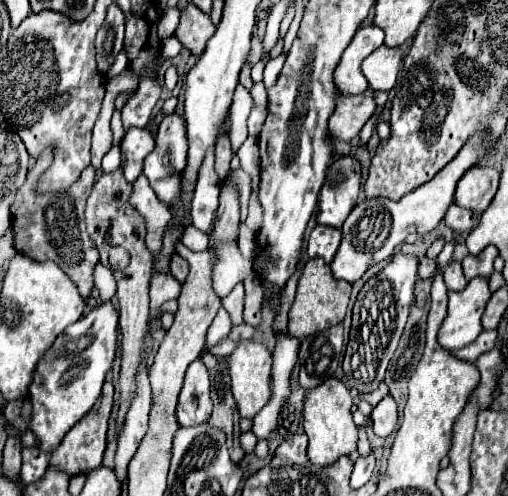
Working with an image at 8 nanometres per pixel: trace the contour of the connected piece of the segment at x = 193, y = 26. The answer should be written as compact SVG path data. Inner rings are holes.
M186 4L180 10L180 24L174 32L174 36L182 42L184 48L188 48L192 54L200 56L204 52L206 40L214 34L214 24L210 22L210 16L200 12L194 4Z

